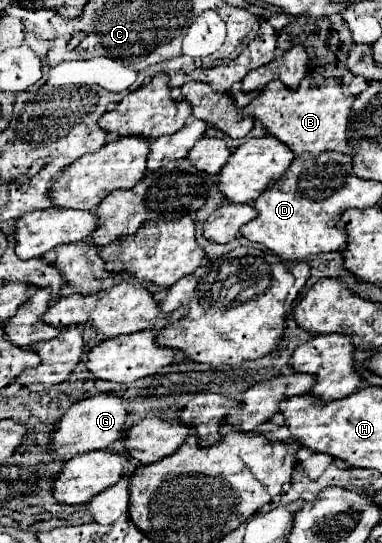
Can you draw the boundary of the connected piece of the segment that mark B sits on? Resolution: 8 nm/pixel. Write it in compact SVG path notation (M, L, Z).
M312 76L302 78L296 90L284 86L280 80L268 82L266 88L258 94L242 110L242 116L252 116L262 122L270 136L278 138L280 142L288 144L294 154L310 152L320 154L324 150L336 150L344 154L352 154L352 146L348 144L346 130L348 130L348 116L352 110L356 96L346 96L342 92L342 82L336 80L318 80Z

